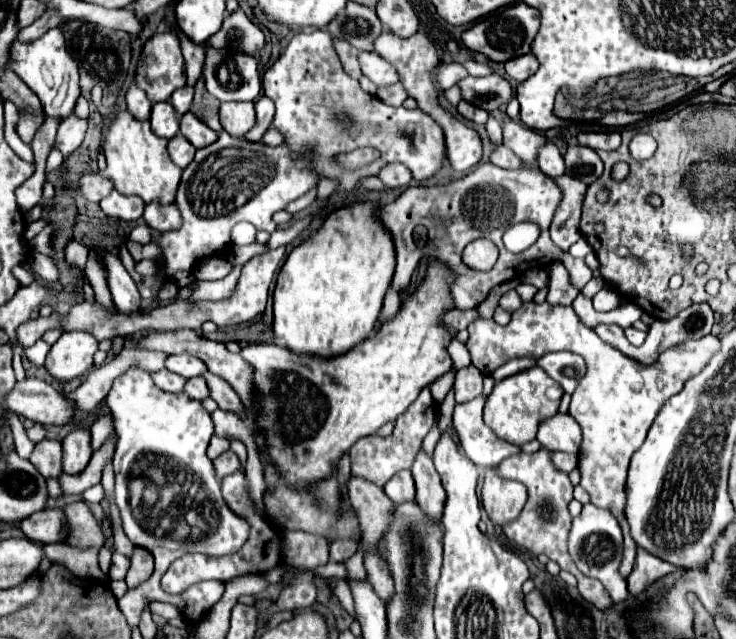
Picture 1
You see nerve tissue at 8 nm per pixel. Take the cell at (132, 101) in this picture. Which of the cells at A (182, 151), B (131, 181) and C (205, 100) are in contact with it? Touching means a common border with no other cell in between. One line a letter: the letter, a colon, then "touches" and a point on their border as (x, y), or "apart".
A: apart
B: touches (133, 116)
C: apart

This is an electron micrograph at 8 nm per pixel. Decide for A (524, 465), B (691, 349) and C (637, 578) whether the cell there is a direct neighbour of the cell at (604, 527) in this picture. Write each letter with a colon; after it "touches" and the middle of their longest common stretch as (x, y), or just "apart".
A: touches (581, 571)
B: touches (621, 533)
C: touches (627, 588)

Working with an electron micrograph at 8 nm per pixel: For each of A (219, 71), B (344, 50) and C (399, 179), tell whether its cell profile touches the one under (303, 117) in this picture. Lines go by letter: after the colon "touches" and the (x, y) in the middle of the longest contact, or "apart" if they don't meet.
A: touches (260, 83)
B: touches (341, 62)
C: touches (400, 164)

